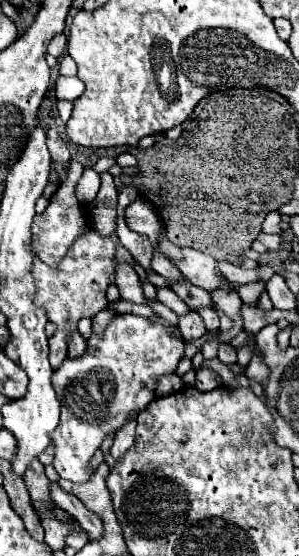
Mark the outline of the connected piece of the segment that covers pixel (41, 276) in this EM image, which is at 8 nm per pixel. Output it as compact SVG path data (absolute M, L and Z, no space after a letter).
M85 215L85 227L83 233L77 237L77 241L69 247L67 255L59 261L57 267L47 267L37 257L33 259L31 275L35 279L35 303L47 311L47 319L57 325L55 335L49 339L49 361L53 369L59 369L61 363L67 359L67 345L73 331L77 331L77 323L83 317L95 317L101 309L107 307L105 291L115 281L115 253L117 247L121 247L117 233L103 237L97 233L97 229L91 225L91 217Z

